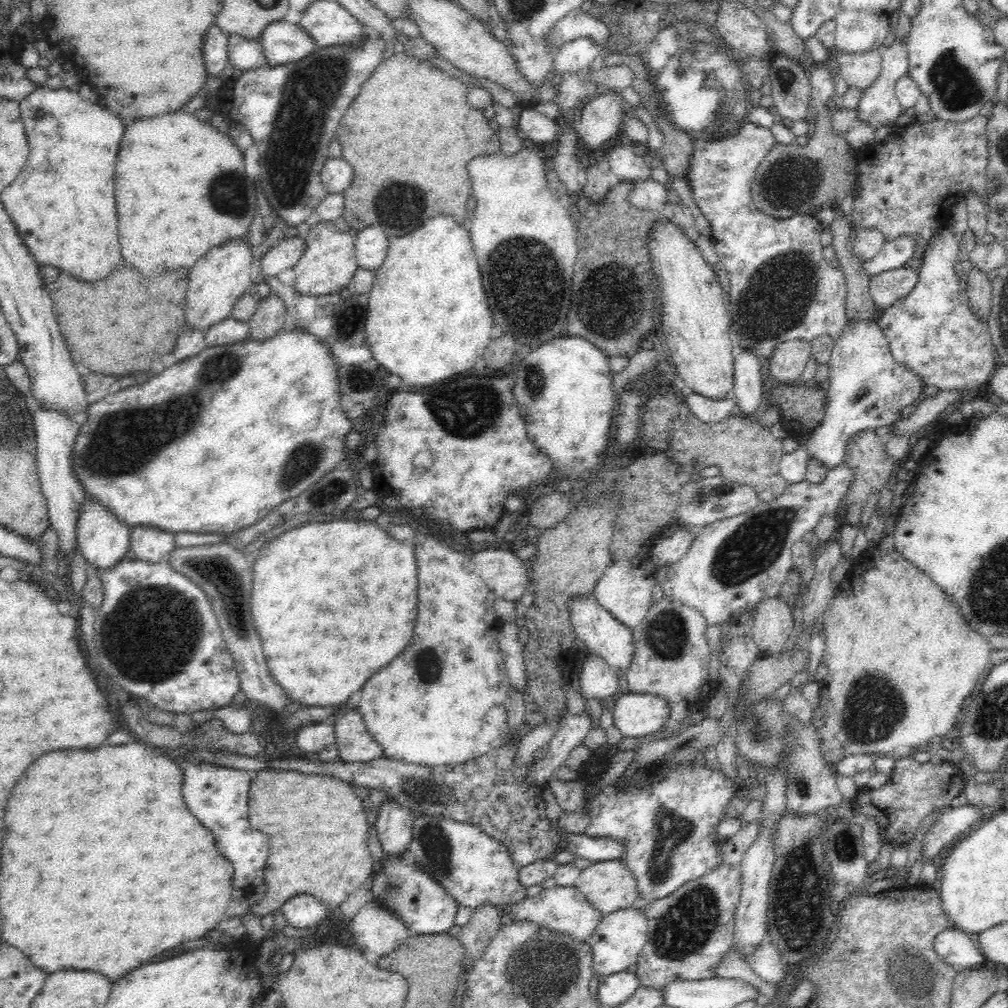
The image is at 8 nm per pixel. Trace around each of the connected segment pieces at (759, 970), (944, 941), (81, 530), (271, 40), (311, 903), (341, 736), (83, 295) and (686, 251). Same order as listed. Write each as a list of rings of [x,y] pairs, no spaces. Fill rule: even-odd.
[[[768,939],[759,942],[751,952],[749,963],[753,971],[762,980],[769,983],[782,981],[784,978],[784,962],[780,958],[780,952],[776,950],[775,945]]]
[[[953,927],[936,934],[932,945],[946,965],[959,970],[981,968],[985,959],[974,936]]]
[[[85,492],[83,503],[79,506],[75,524],[76,543],[86,562],[96,569],[107,569],[129,555],[129,526],[116,517],[102,501],[94,499]]]
[[[271,22],[257,38],[262,45],[265,64],[282,66],[308,56],[317,46],[297,23]]]
[[[310,894],[292,896],[282,905],[281,911],[294,928],[312,928],[324,924],[331,915],[330,908]]]
[[[352,706],[336,713],[330,724],[334,727],[335,744],[344,763],[370,762],[383,757],[382,749],[366,730],[361,714]]]
[[[134,268],[114,270],[108,278],[100,282],[78,282],[68,274],[60,274],[54,284],[45,286],[50,298],[54,300],[54,312],[62,334],[68,342],[74,362],[86,364],[92,372],[98,374],[120,374],[126,376],[130,372],[144,372],[152,364],[156,354],[170,354],[176,346],[176,340],[186,324],[186,288],[190,280],[190,270],[180,274],[164,274],[164,276],[142,276]],[[132,308],[140,308],[132,318]]]
[[[658,219],[648,232],[648,252],[654,266],[657,286],[660,286],[661,311],[659,326],[666,335],[668,350],[672,354],[670,360],[676,367],[678,376],[684,380],[692,392],[710,400],[724,400],[734,390],[734,358],[732,342],[730,341],[731,316],[725,303],[725,293],[722,291],[716,272],[700,254],[697,246],[684,236],[684,229],[679,230],[666,219]]]

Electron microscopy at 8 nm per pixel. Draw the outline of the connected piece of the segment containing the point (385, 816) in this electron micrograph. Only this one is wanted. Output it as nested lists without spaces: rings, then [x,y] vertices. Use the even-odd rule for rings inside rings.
[[[388,798],[380,804],[377,815],[375,826],[385,857],[400,857],[412,840],[417,813]]]

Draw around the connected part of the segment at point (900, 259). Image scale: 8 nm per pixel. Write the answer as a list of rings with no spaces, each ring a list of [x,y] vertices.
[[[911,236],[887,240],[882,250],[872,260],[862,262],[864,271],[870,276],[877,276],[887,271],[903,268],[907,260],[918,255],[915,244],[915,239]]]

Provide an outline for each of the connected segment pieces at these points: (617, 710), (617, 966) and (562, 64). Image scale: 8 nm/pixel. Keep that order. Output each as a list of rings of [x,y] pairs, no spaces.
[[[622,693],[613,703],[612,718],[613,726],[618,729],[624,738],[637,738],[649,735],[658,730],[669,713],[668,705],[660,700],[655,694]]]
[[[629,906],[603,915],[594,934],[586,941],[593,950],[594,972],[601,977],[626,971],[630,964],[637,961],[638,955],[642,952],[647,941],[647,932],[648,917],[644,912],[644,907]]]
[[[588,37],[562,44],[553,55],[552,75],[564,77],[588,69],[601,49],[600,43]]]

